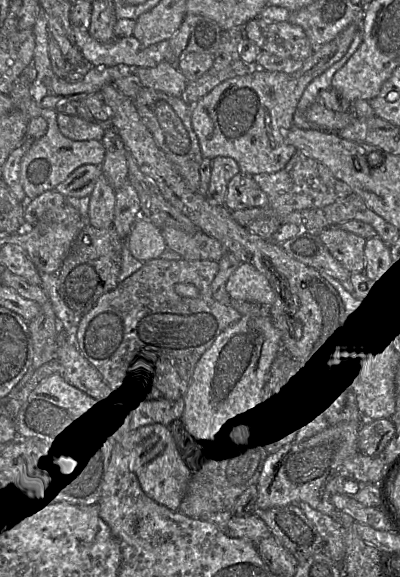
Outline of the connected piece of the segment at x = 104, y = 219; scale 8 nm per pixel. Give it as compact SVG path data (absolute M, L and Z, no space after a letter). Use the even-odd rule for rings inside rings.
M102 174L90 195L88 222L92 226L105 229L113 226L115 217L116 191Z

